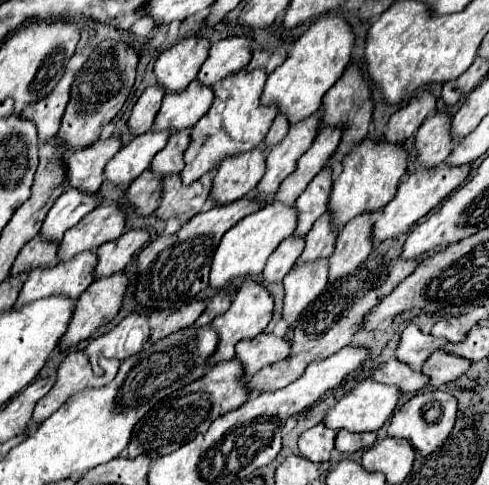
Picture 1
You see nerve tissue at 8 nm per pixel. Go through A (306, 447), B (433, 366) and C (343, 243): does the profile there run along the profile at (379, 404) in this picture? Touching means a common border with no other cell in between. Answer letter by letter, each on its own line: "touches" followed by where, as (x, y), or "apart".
A: touches (328, 426)
B: apart
C: apart

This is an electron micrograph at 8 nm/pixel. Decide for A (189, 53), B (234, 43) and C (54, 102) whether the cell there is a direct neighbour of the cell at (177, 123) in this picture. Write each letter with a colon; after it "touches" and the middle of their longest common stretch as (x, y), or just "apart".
A: touches (183, 90)
B: touches (203, 84)
C: apart

